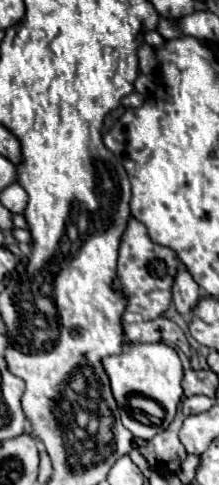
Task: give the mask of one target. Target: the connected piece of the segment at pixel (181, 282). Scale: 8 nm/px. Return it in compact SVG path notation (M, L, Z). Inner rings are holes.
M179 266L175 284L173 284L173 304L177 306L177 312L181 316L189 316L189 312L199 302L199 286L191 278L185 266Z

